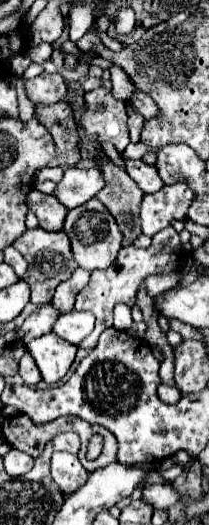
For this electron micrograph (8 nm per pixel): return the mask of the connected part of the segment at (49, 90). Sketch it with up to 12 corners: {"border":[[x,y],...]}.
{"border":[[60,73],[26,81],[32,103],[56,103],[66,97]]}

